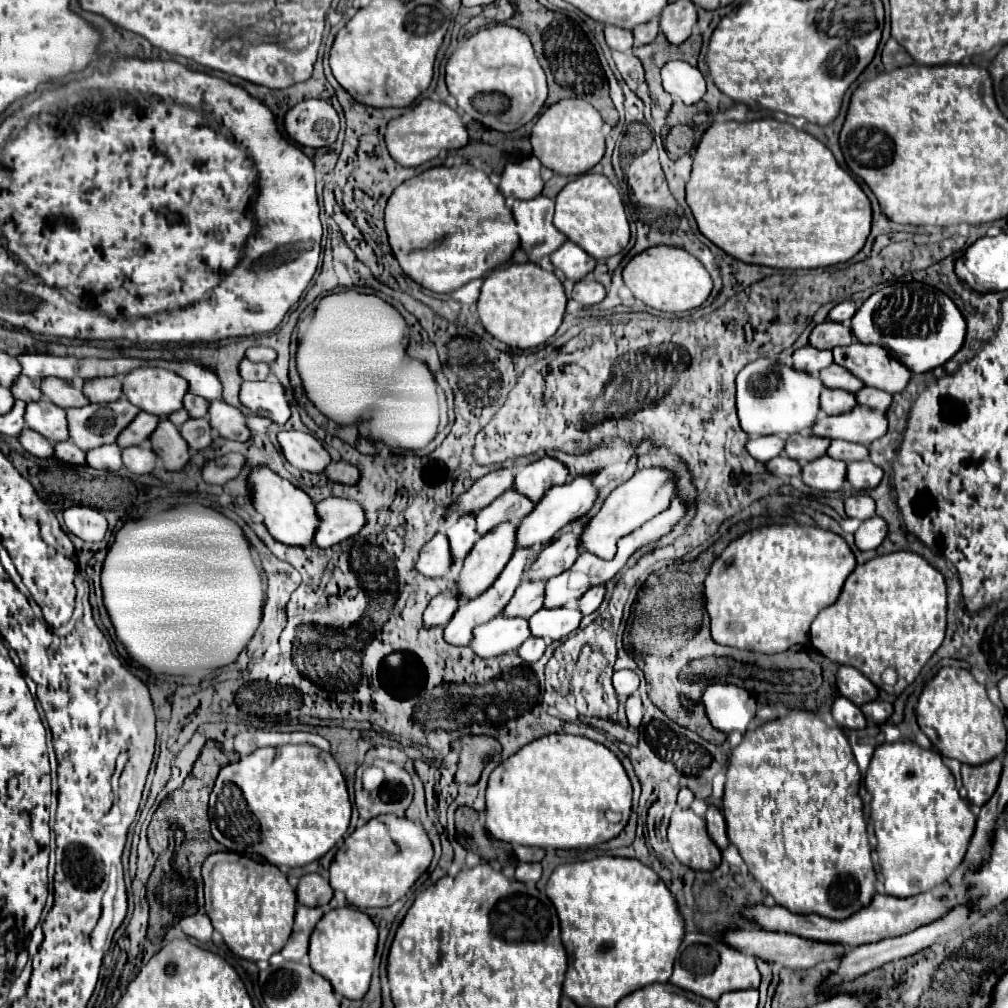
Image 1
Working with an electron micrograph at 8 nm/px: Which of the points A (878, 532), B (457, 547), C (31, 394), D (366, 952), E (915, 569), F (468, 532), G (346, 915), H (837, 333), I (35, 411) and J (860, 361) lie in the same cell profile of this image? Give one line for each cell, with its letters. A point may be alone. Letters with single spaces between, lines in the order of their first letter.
A
B F
C
D G
E
H
I
J

